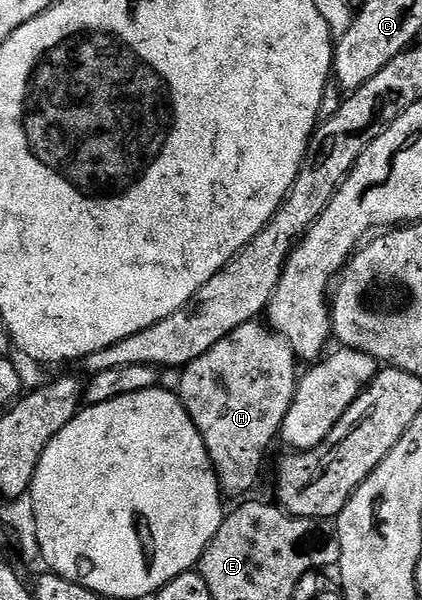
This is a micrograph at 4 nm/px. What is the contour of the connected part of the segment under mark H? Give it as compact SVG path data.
M262 322L246 323L241 325L241 329L233 329L233 333L229 333L229 337L225 337L221 341L217 341L217 345L213 345L213 349L209 349L209 353L201 353L201 357L197 357L197 361L187 364L182 368L179 379L179 387L177 386L177 394L179 400L183 403L184 409L189 413L189 417L193 421L193 425L197 425L197 429L201 433L201 441L205 441L205 449L209 453L209 461L215 470L215 476L219 482L220 492L224 496L243 495L251 486L254 485L259 470L263 467L263 458L267 455L267 446L274 439L280 438L283 422L289 413L289 405L295 396L295 384L297 382L297 371L295 375L295 363L297 364L297 356L295 351L287 343L283 336L272 331L270 326L264 325Z

